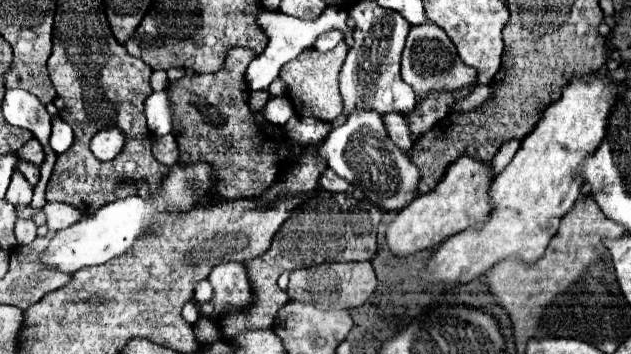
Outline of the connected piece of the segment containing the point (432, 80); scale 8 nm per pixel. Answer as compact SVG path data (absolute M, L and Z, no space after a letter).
M427 22L421 26L411 26L403 50L401 78L413 88L415 100L423 102L431 92L459 92L467 86L477 84L477 70L473 66L467 66L459 58L455 44L449 40L443 28L439 28L433 22Z

